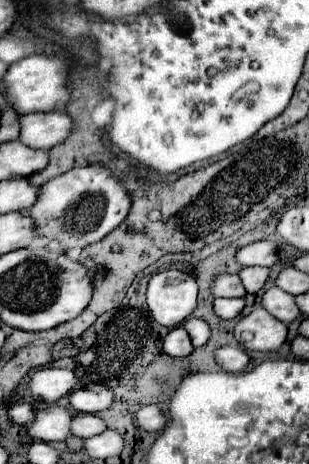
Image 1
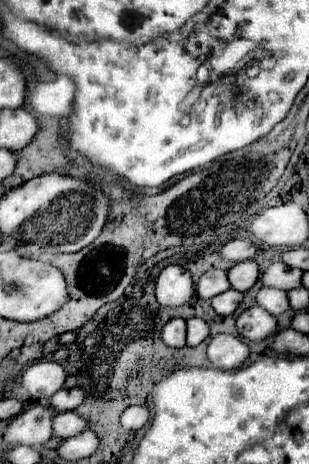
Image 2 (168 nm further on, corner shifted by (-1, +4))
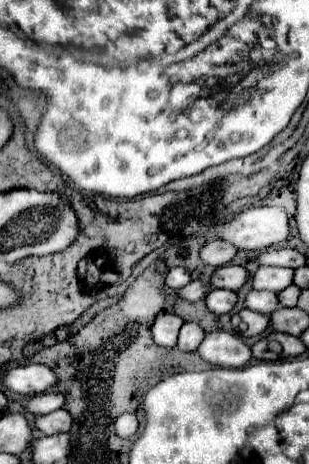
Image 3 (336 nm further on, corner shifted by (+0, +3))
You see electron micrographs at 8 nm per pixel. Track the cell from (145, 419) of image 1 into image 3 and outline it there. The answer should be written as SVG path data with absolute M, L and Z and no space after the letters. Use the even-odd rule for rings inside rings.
M123 413L115 419L115 431L119 437L133 437L137 433L139 421L133 413Z

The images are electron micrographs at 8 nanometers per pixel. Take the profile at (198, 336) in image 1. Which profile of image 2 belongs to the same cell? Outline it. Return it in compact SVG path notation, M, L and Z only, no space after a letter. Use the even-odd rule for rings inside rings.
M202 318L186 320L186 344L188 346L198 346L200 342L204 342L208 334L210 334L208 324Z

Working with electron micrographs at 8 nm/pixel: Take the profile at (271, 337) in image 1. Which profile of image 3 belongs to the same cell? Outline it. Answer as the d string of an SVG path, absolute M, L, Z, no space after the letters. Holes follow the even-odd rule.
M241 309L231 317L231 323L235 333L239 333L241 337L255 337L267 329L269 317L263 313L255 313L251 309Z

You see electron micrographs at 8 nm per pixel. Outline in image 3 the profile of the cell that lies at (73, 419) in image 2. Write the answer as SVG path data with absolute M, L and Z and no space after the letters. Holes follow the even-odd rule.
M53 411L49 415L41 415L35 421L35 427L43 433L43 435L57 435L57 433L69 433L73 425L73 417L65 411Z

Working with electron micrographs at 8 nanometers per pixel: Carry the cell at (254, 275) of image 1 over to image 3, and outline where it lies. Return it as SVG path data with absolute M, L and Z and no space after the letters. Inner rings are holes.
M223 265L219 267L213 277L211 277L211 285L219 287L219 289L229 289L229 291L239 291L249 279L249 273L245 267L241 265Z

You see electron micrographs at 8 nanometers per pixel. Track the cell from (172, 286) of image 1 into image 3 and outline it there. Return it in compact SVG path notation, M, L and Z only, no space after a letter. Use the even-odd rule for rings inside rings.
M171 267L167 273L167 279L165 279L165 285L169 289L177 291L177 289L185 287L189 281L191 281L191 277L189 277L189 271L185 267Z

